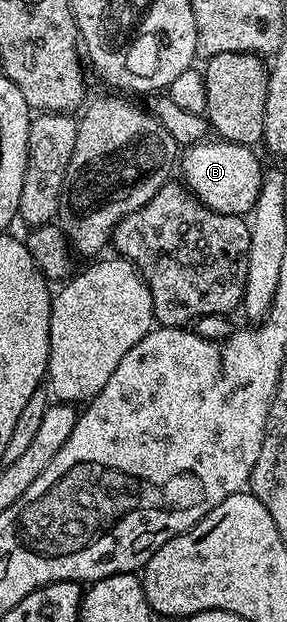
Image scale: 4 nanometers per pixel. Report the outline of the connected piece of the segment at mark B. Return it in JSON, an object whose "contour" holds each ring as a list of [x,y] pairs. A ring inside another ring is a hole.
{"contour":[[[224,140],[197,142],[180,155],[179,174],[181,170],[189,193],[209,210],[245,216],[252,211],[261,188],[263,167],[257,159],[257,152],[254,147]]]}

